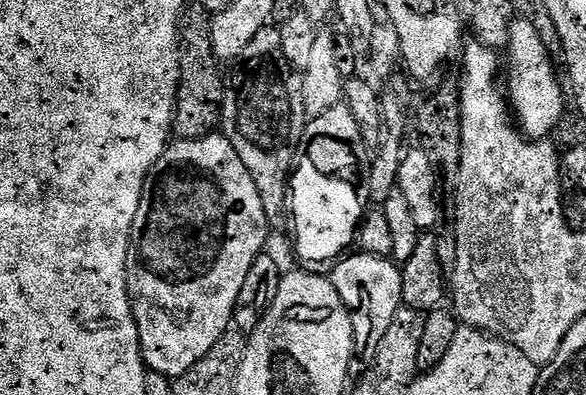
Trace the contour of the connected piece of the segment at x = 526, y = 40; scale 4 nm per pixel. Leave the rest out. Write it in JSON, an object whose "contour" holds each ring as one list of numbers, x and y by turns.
{"contour":[[520,17,508,24,509,29,509,87,507,83,507,102,519,124,520,130,534,141,550,138,549,131,557,127,561,114,565,111,565,95,557,80,554,60,543,45,535,25]]}

